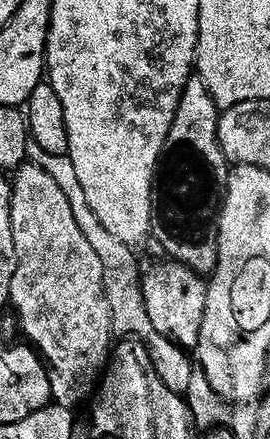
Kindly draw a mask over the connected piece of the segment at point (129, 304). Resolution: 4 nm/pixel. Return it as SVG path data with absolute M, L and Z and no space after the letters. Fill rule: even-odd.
M33 142L29 146L27 154L30 163L45 170L45 174L49 174L49 178L54 178L57 186L61 186L65 198L69 198L69 206L73 210L73 218L77 218L77 226L81 226L85 238L89 238L89 242L93 242L93 250L97 250L97 258L101 258L103 281L111 297L111 317L113 318L114 331L116 333L125 331L123 333L127 334L130 333L127 332L129 330L137 330L136 339L147 347L147 353L151 356L151 364L157 370L157 378L161 378L161 382L165 382L165 386L169 386L169 390L173 390L173 394L186 397L189 381L193 374L192 357L190 360L187 357L190 355L184 349L174 344L169 338L162 336L159 330L153 326L153 322L149 322L149 310L145 310L142 291L137 290L141 284L141 267L139 268L138 258L131 253L134 252L132 245L121 242L121 238L113 238L113 234L109 234L109 230L105 230L105 226L101 226L97 214L93 214L93 210L89 210L89 202L85 199L85 190L81 190L81 181L77 179L77 170L73 167L70 155L45 154L45 150L41 150L41 146L37 146Z

